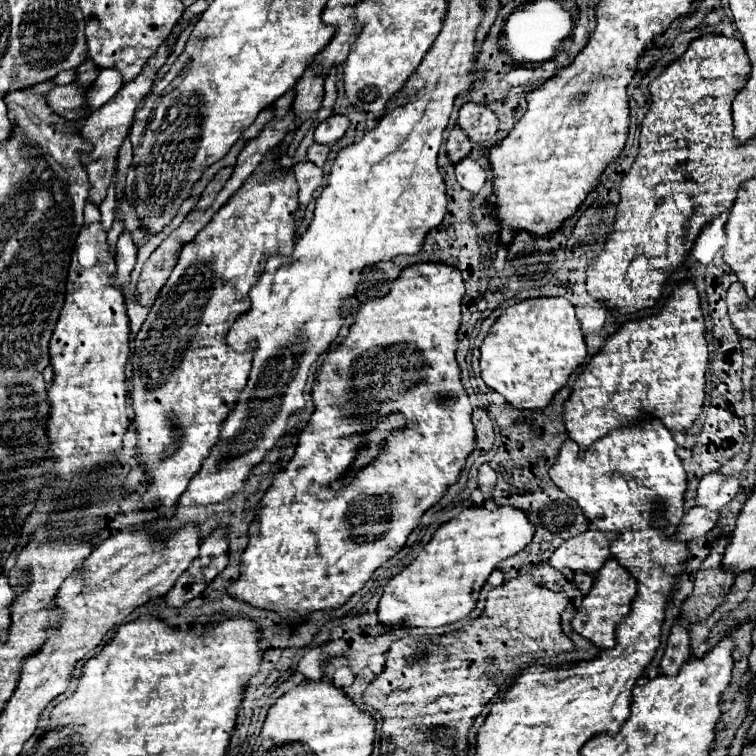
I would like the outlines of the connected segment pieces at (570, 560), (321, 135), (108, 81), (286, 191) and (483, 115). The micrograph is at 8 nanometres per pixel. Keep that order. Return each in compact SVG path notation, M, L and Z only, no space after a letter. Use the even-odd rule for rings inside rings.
M587 530L571 540L565 540L549 558L555 570L569 568L573 572L595 574L611 558L609 540L599 530Z
M331 114L327 120L319 122L315 130L315 142L319 144L335 144L349 128L349 118L341 114Z
M101 70L99 78L93 82L93 88L87 92L87 106L91 110L101 108L107 100L111 100L123 86L123 80L119 72L115 70Z
M279 146L271 148L271 152L265 154L265 158L263 158L261 164L257 166L257 170L251 174L251 178L227 200L227 204L213 216L213 220L197 234L197 238L195 238L191 244L187 244L187 246L183 248L177 266L173 268L173 272L171 272L167 284L163 286L163 290L159 292L155 304L151 306L149 316L147 316L147 320L143 322L141 332L139 332L139 334L135 336L135 340L133 340L133 348L131 348L131 366L133 366L133 380L131 380L131 382L133 382L133 390L131 390L131 398L133 398L133 410L135 410L135 420L133 420L133 424L135 424L135 432L137 432L137 448L135 448L135 452L137 452L137 456L141 458L141 464L145 466L147 474L153 476L153 482L149 484L147 492L143 494L143 502L159 504L159 506L157 506L157 512L163 512L163 514L167 514L169 518L173 516L175 504L177 504L179 496L185 492L185 488L187 488L191 476L195 476L195 472L199 470L199 464L203 464L203 460L207 458L207 452L211 452L211 448L213 448L215 442L219 440L219 428L221 428L223 420L227 420L231 408L235 408L235 400L239 398L239 392L247 386L247 376L249 376L249 370L251 370L252 366L252 353L249 351L239 354L239 352L227 348L225 336L227 336L227 332L231 330L233 322L235 322L243 312L247 312L247 308L251 308L249 290L253 288L253 284L255 284L255 282L259 280L259 276L263 274L267 258L271 258L271 256L275 256L275 254L279 254L279 256L291 256L293 246L295 246L295 236L297 236L295 214L297 214L297 210L299 210L299 200L297 200L297 190L299 190L299 188L297 188L297 180L295 180L293 172L291 172L291 170L285 170L285 168L279 164L279 158L281 158L281 156L279 156ZM177 434L181 434L181 438L179 438L179 442L177 442L177 444L179 444L177 452L175 452L173 456L163 458L165 446L171 446L171 444L173 444L173 438L175 438Z
M467 102L459 110L459 128L471 142L481 144L497 134L499 120L487 106Z

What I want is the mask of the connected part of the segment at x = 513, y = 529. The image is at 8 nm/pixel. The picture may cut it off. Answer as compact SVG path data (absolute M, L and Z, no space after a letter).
M511 506L495 508L487 512L485 508L467 508L451 522L437 528L431 542L421 550L421 554L399 574L395 575L385 584L383 596L377 606L379 624L387 628L401 628L401 626L421 626L421 628L437 628L445 624L453 624L463 620L477 604L479 592L487 582L489 574L497 568L497 564L519 550L523 550L535 536L533 524L529 524L527 514L515 510Z

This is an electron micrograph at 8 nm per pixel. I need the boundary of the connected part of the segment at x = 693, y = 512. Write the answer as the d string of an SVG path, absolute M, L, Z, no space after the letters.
M695 506L683 518L683 524L681 524L679 532L677 532L677 538L681 538L681 540L693 540L693 538L705 536L709 530L715 528L717 520L719 520L719 512Z

